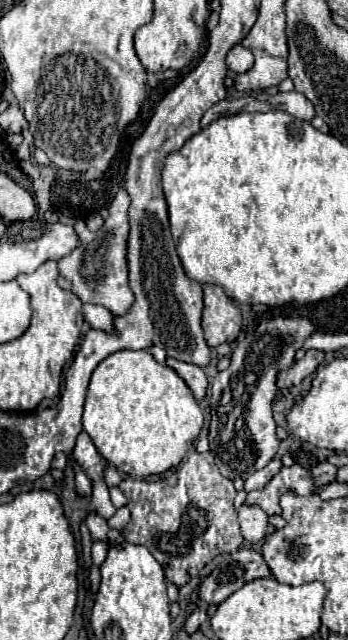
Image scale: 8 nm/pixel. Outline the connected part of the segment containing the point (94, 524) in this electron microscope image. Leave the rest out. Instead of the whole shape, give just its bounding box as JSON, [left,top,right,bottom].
[89,520,107,540]

